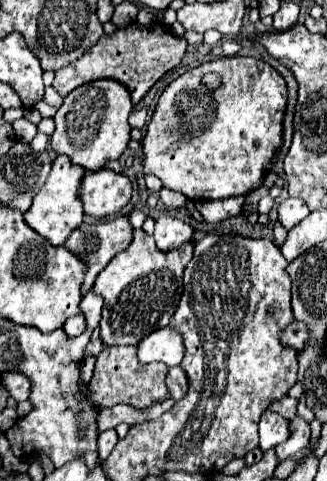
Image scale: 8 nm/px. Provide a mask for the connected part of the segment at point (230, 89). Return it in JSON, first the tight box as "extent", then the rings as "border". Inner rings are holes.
{"extent":[143,56,287,200],"border":[[[221,56],[217,60],[211,60],[211,62],[205,62],[185,74],[181,74],[177,80],[173,80],[161,94],[159,98],[159,104],[153,112],[153,118],[147,126],[147,134],[143,138],[143,174],[155,174],[165,188],[169,190],[175,190],[175,192],[193,192],[193,196],[187,196],[191,200],[223,200],[223,198],[231,198],[231,196],[239,196],[239,194],[247,194],[251,192],[253,188],[257,188],[267,172],[267,168],[271,166],[273,162],[273,156],[277,154],[277,148],[281,146],[283,142],[283,116],[285,116],[285,108],[287,108],[287,86],[285,86],[285,80],[283,76],[271,66],[267,64],[265,60],[257,60],[257,58],[251,58],[251,56]],[[207,72],[215,72],[219,78],[221,78],[221,86],[219,88],[207,88],[201,78],[203,74]]]}

